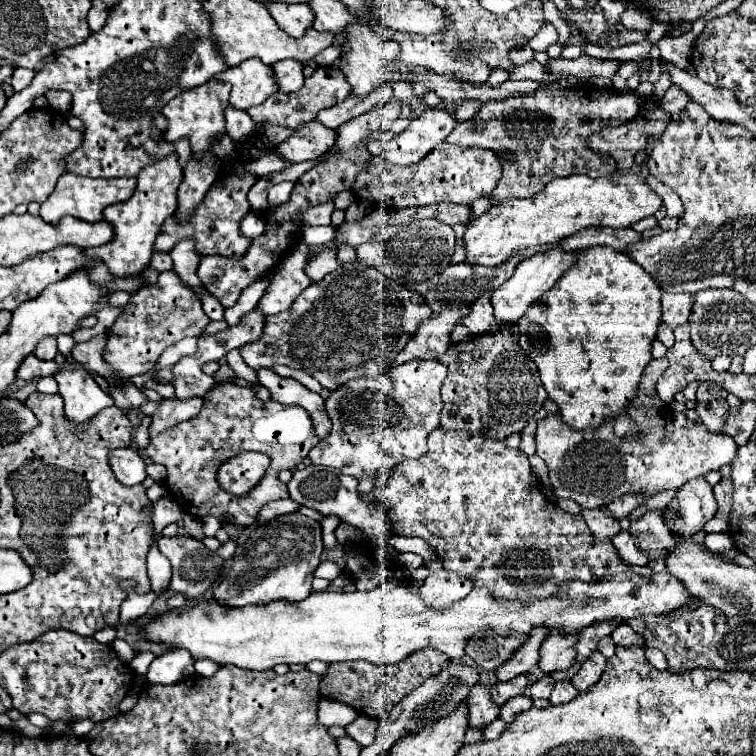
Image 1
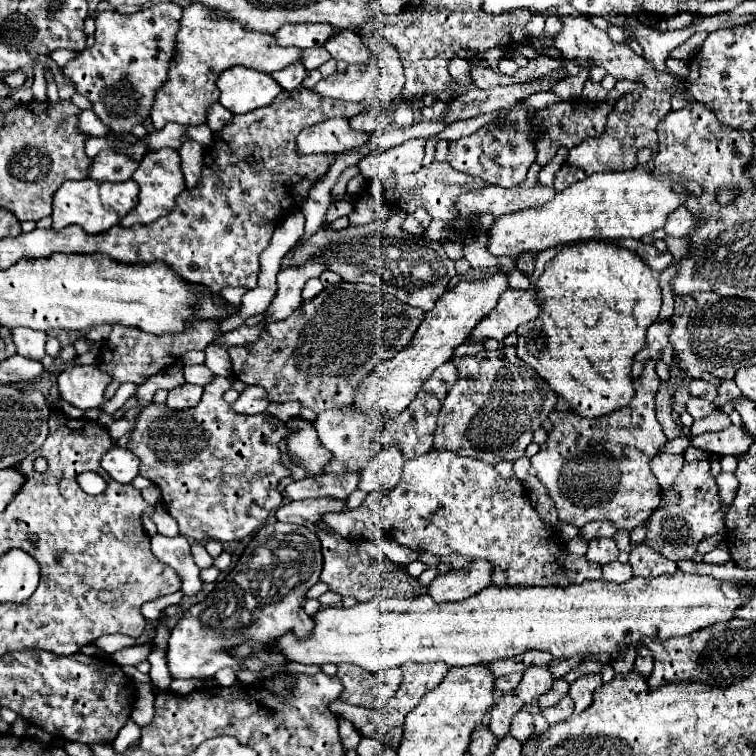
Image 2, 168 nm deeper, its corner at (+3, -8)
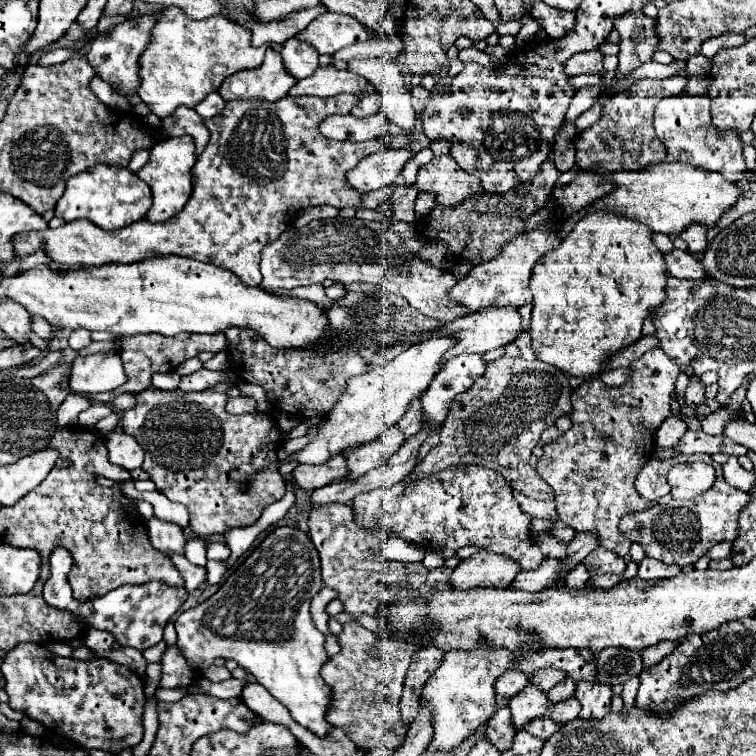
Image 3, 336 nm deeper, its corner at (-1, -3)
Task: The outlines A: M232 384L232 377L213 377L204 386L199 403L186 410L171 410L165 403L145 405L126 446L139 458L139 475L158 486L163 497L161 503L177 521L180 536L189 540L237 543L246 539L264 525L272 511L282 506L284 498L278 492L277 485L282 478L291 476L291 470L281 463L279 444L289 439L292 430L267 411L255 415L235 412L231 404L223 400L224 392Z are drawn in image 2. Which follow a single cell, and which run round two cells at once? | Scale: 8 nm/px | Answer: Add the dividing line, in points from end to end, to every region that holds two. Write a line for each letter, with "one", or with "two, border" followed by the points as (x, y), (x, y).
A: one

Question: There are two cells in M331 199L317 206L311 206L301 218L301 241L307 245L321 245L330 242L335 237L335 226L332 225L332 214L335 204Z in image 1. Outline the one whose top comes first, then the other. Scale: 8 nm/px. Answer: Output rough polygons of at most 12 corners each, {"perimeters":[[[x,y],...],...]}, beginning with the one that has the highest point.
{"perimeters":[[[334,200],[311,206],[301,226],[332,225]],[[303,226],[301,241],[321,245],[335,237],[335,226]]]}

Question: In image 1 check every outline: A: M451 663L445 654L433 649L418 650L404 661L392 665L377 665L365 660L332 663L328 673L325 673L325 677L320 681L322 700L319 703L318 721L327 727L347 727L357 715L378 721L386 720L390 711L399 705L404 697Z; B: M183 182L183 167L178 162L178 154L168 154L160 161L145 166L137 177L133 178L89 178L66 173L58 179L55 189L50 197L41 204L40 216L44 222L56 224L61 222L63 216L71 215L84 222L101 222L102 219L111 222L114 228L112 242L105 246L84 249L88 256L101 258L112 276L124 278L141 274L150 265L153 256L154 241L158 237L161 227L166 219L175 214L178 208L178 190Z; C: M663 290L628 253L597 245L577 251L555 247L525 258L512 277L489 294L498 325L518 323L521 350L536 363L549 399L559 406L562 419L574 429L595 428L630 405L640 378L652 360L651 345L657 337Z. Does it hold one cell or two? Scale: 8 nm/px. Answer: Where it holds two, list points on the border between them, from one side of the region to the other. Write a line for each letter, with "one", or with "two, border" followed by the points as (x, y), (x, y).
A: two, border (322, 697), (343, 702), (350, 706), (357, 714)
B: two, border (137, 177), (133, 193), (127, 199), (109, 205), (102, 212), (103, 218)
C: two, border (575, 251), (574, 261), (551, 288), (519, 318), (518, 322)

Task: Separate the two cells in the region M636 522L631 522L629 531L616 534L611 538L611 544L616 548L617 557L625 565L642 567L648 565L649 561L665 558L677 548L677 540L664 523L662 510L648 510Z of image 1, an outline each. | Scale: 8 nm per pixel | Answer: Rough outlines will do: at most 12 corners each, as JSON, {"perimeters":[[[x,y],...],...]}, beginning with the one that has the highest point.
{"perimeters":[[[648,510],[630,524],[637,550],[665,558],[677,540],[662,510]],[[630,531],[616,534],[611,544],[625,565],[642,567],[649,560],[634,545]]]}

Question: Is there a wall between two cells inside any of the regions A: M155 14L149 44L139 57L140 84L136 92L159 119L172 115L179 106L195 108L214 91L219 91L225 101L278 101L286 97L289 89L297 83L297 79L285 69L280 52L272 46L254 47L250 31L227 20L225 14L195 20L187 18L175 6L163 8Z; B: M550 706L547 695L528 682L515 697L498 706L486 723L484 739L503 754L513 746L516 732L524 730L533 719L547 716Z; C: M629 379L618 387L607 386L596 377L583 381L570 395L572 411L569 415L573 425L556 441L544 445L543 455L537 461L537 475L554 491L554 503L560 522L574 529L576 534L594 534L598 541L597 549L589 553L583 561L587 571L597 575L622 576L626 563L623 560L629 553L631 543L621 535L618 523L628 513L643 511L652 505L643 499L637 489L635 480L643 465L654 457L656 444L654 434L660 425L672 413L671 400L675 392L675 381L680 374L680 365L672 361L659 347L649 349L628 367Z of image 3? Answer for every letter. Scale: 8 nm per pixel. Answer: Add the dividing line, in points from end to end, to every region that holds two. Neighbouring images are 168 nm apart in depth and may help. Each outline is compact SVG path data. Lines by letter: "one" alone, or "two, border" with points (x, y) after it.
A: two, border (268, 46), (258, 66), (233, 72), (220, 85), (218, 90)
B: two, border (506, 704), (509, 709), (510, 720), (516, 731)
C: two, border (598, 546), (612, 550), (623, 557)

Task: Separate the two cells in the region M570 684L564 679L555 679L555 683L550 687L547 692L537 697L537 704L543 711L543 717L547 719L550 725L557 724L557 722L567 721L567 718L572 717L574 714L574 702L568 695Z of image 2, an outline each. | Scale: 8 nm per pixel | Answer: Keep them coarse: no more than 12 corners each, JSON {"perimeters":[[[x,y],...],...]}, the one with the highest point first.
{"perimeters":[[[555,679],[547,692],[537,697],[541,710],[557,705],[570,684],[564,679]],[[568,694],[557,705],[542,710],[550,725],[567,721],[574,714]]]}

